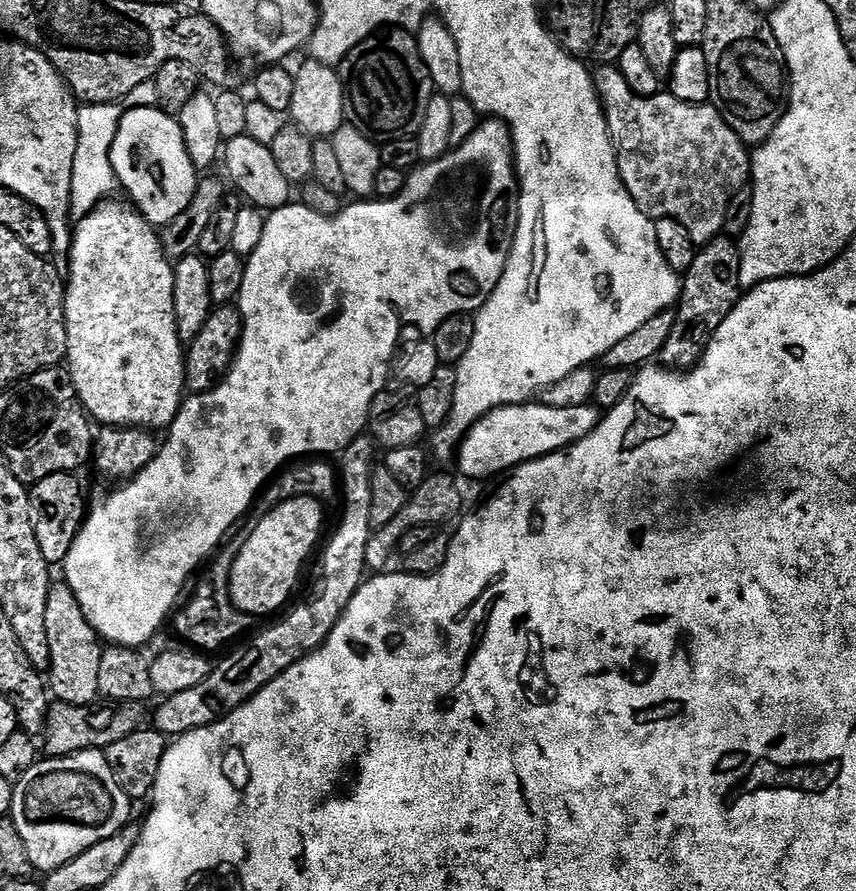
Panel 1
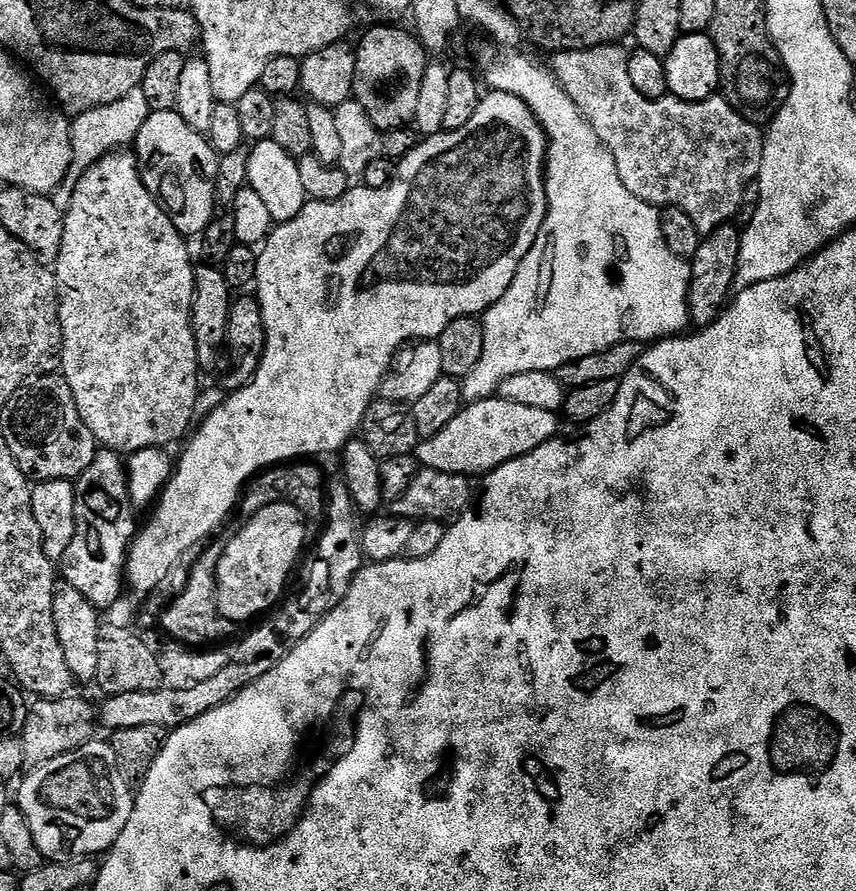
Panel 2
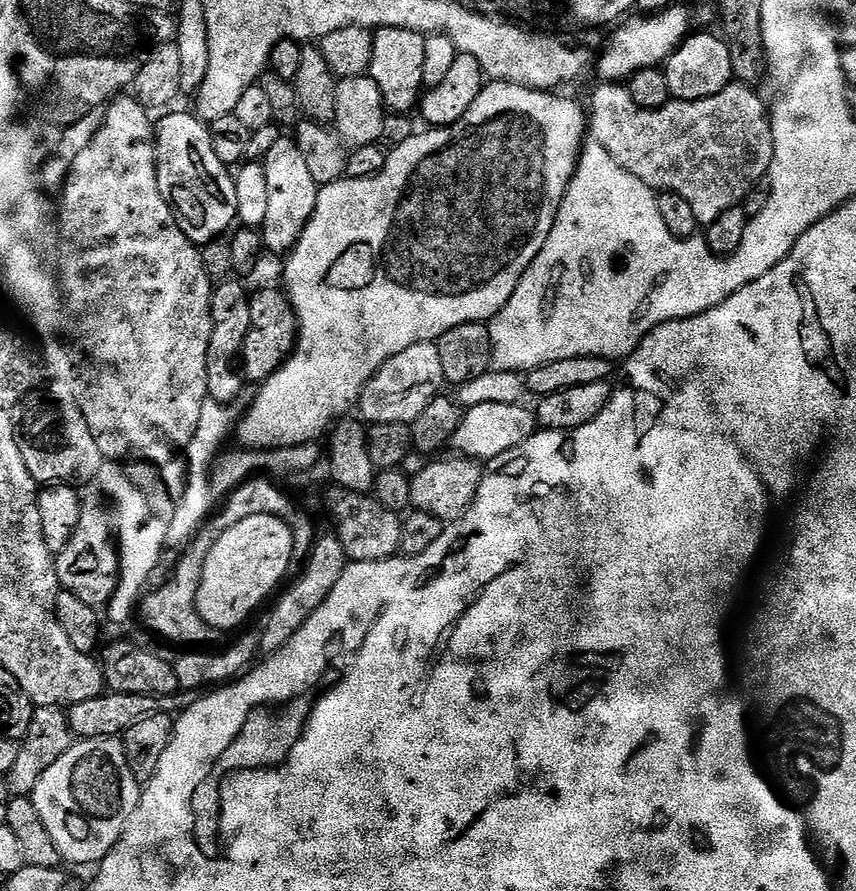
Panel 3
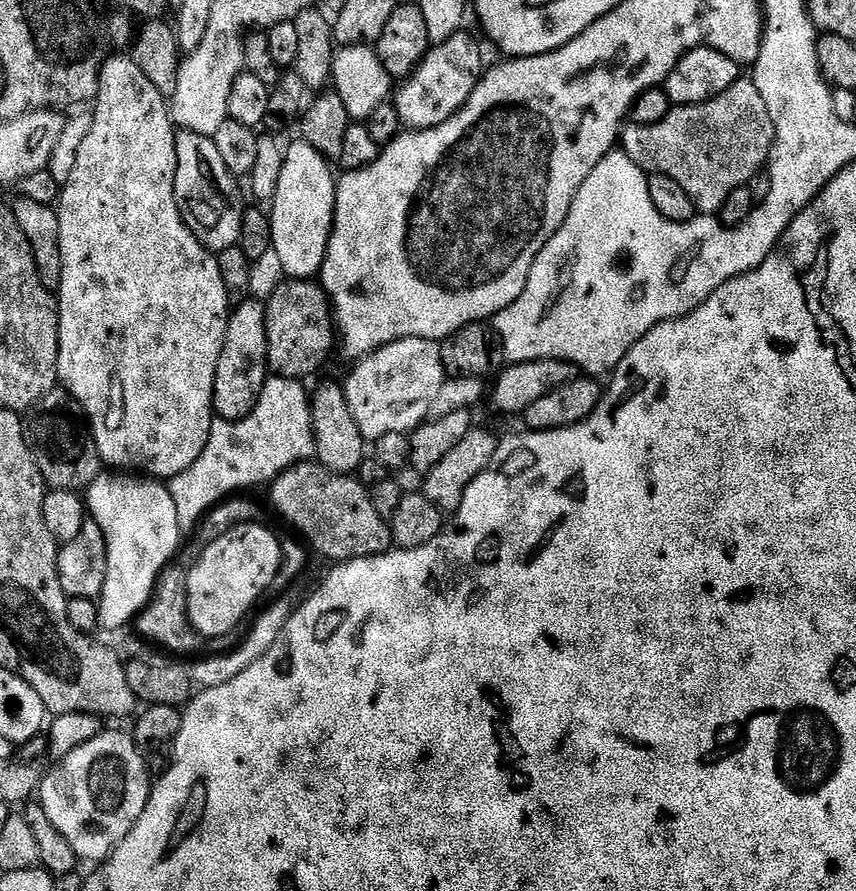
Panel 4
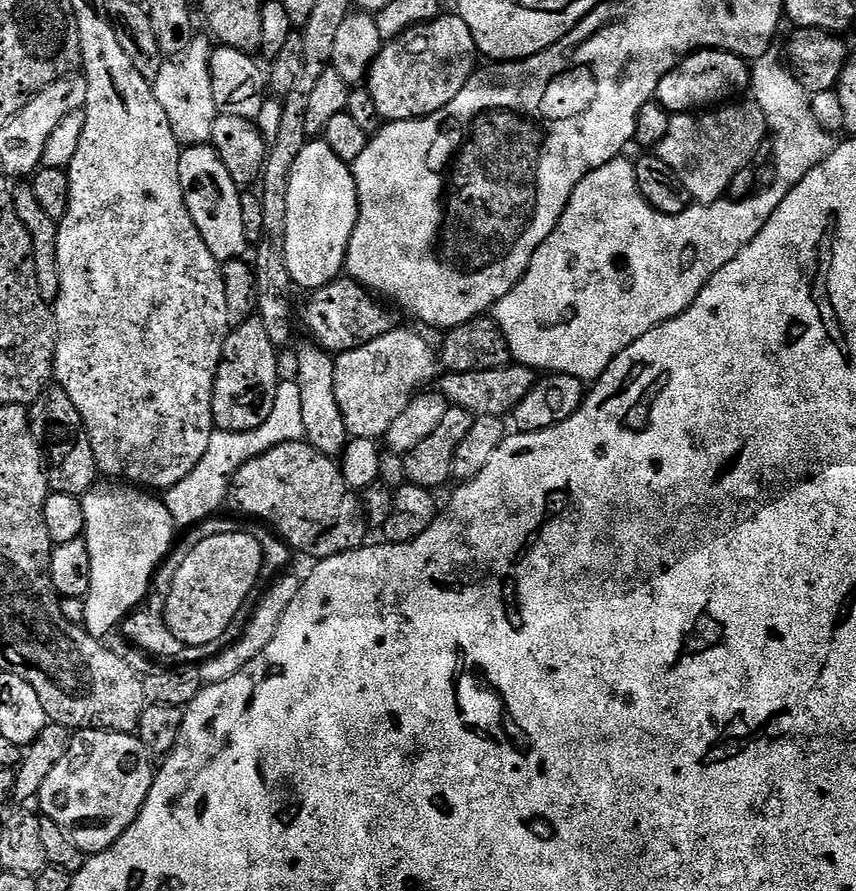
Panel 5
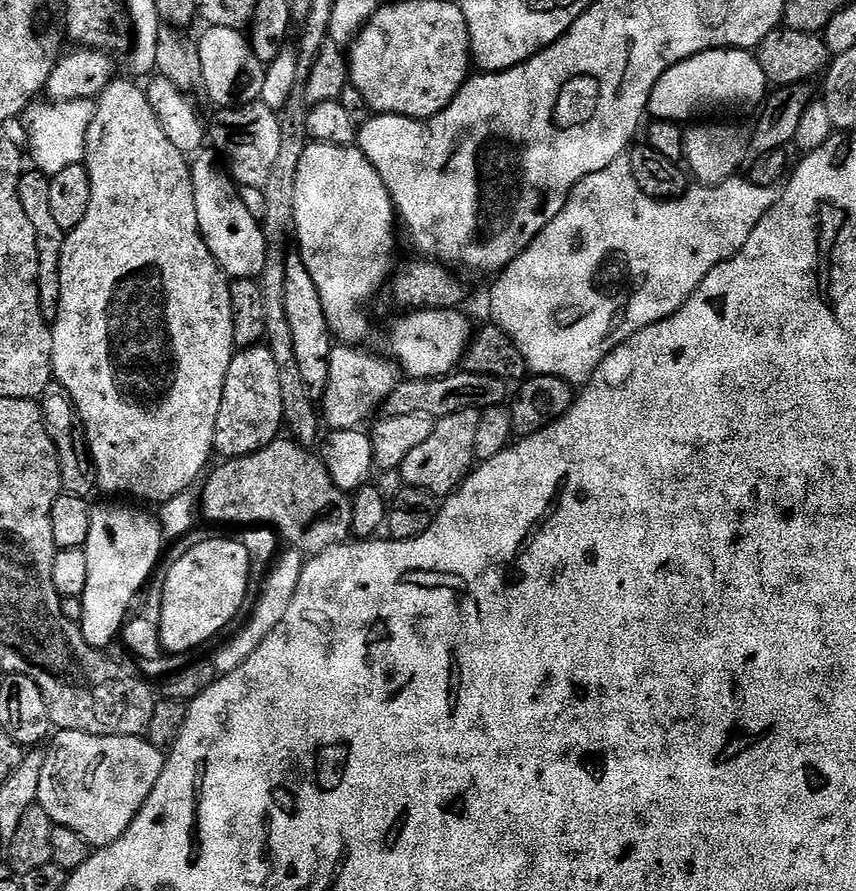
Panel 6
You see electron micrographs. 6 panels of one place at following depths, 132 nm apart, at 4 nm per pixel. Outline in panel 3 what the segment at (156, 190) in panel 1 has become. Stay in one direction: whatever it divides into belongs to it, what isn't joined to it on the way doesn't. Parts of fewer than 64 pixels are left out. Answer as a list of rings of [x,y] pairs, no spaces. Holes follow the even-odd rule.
[[[191,111],[171,112],[158,124],[158,156],[162,161],[167,183],[168,180],[172,183],[170,203],[180,222],[180,228],[193,244],[203,246],[223,237],[233,227],[231,224],[237,223],[236,182],[229,165],[221,162],[218,154],[214,154],[209,125]]]

